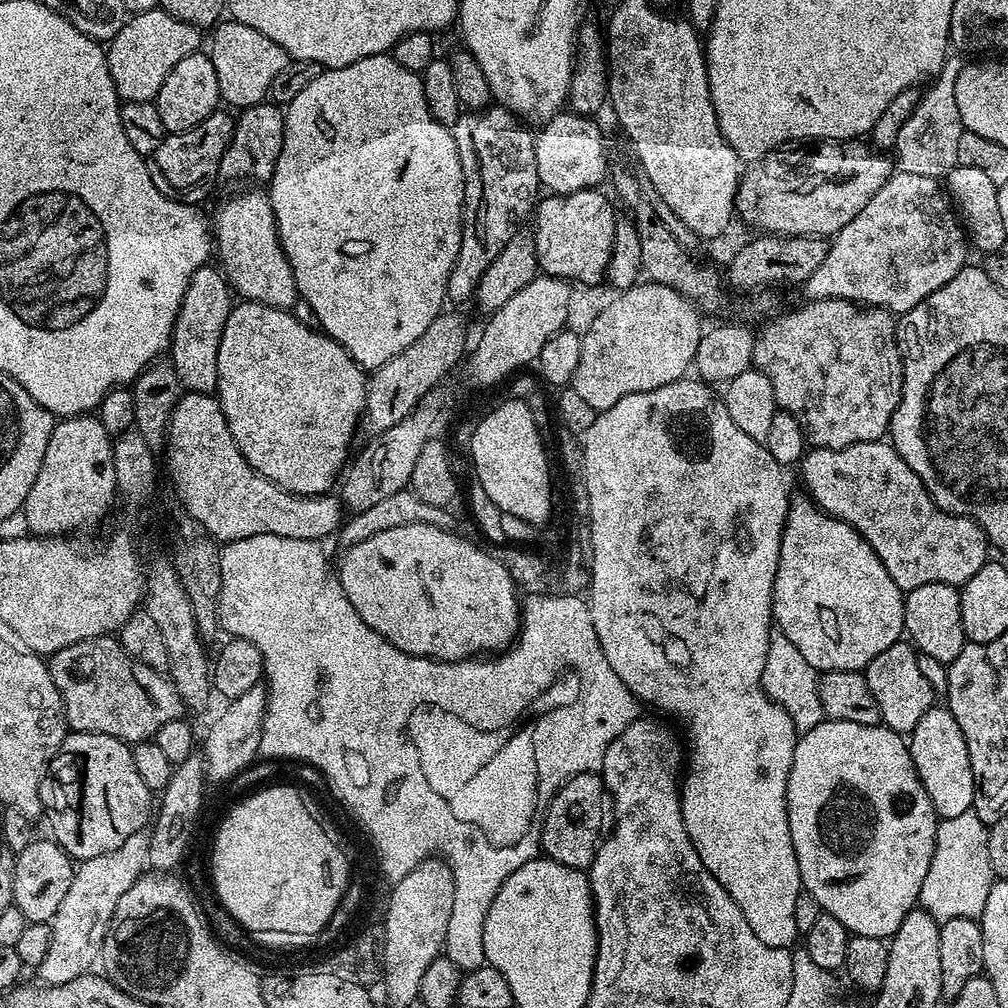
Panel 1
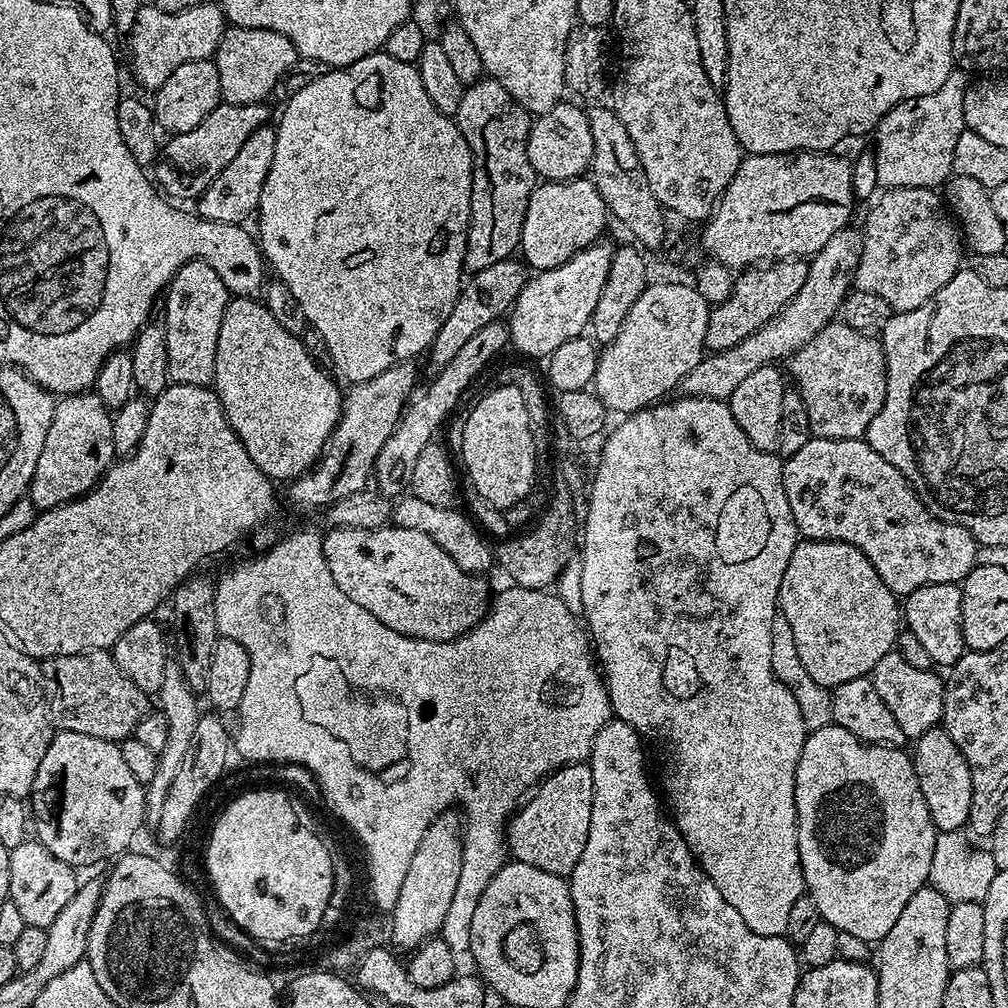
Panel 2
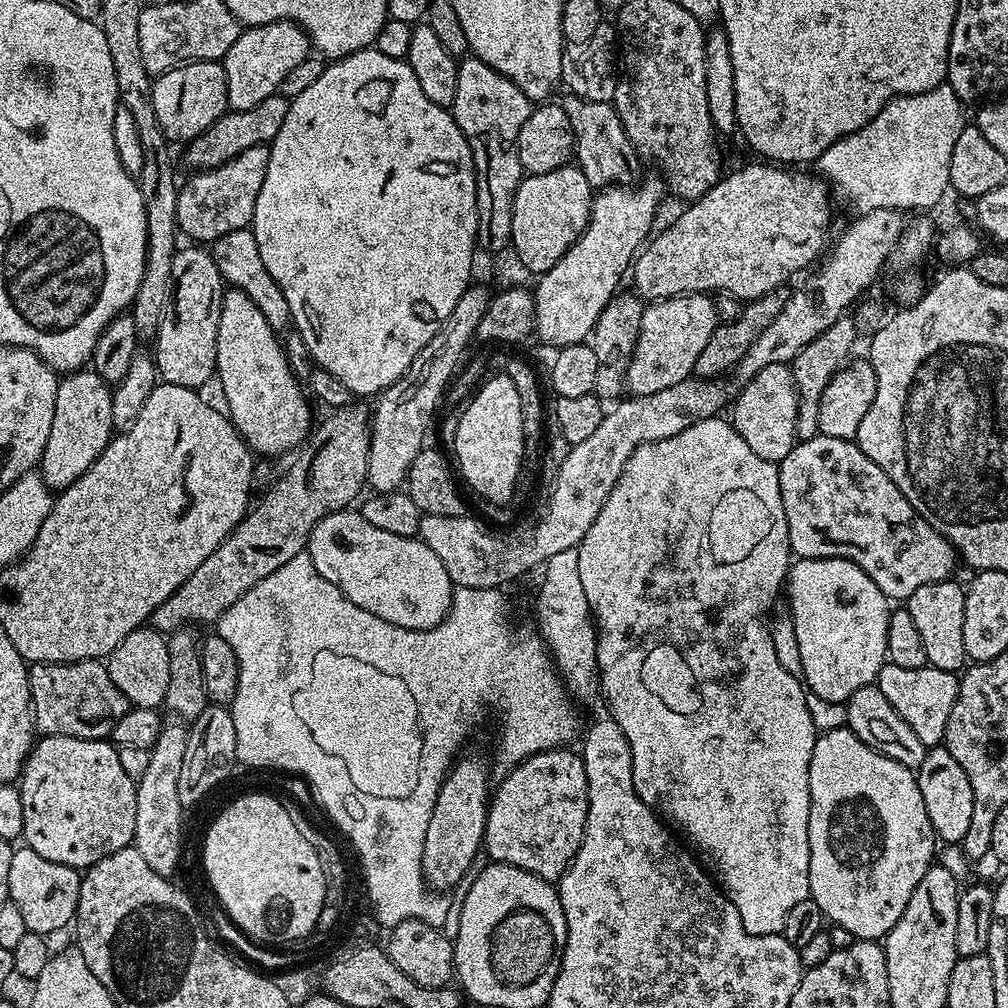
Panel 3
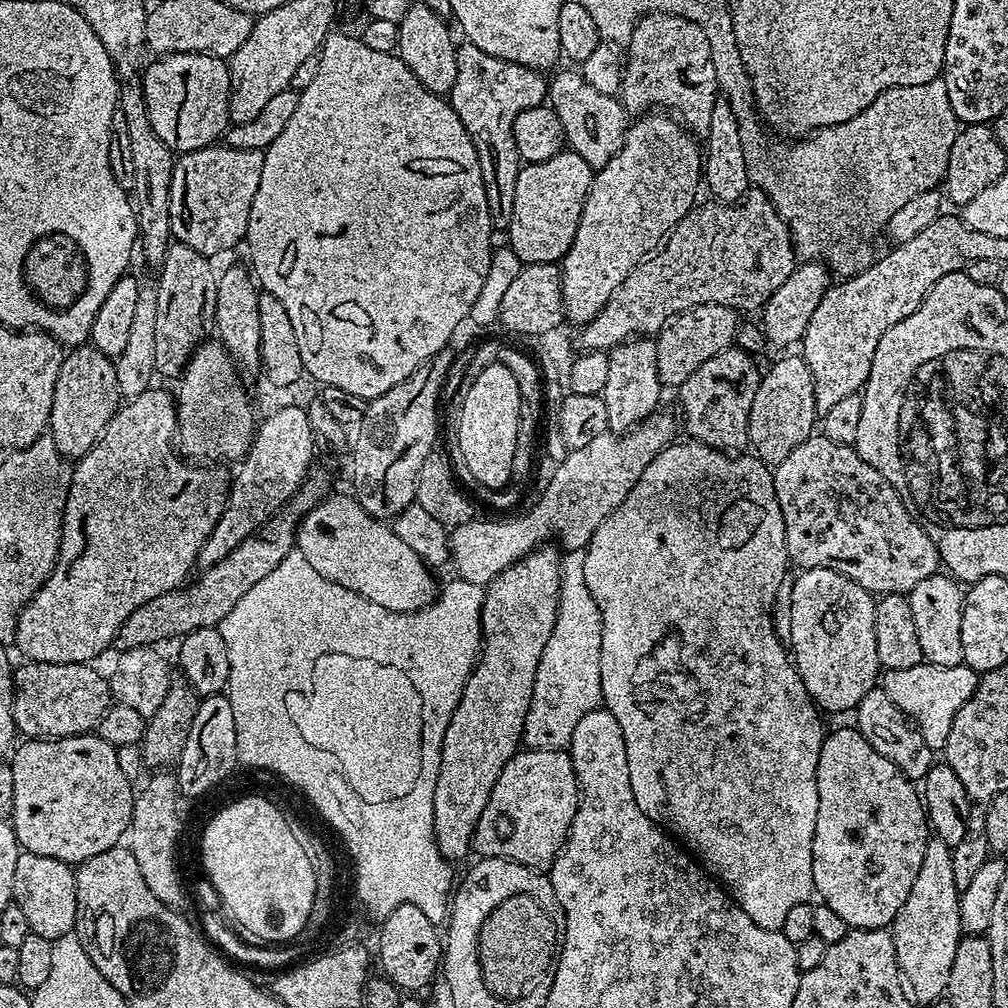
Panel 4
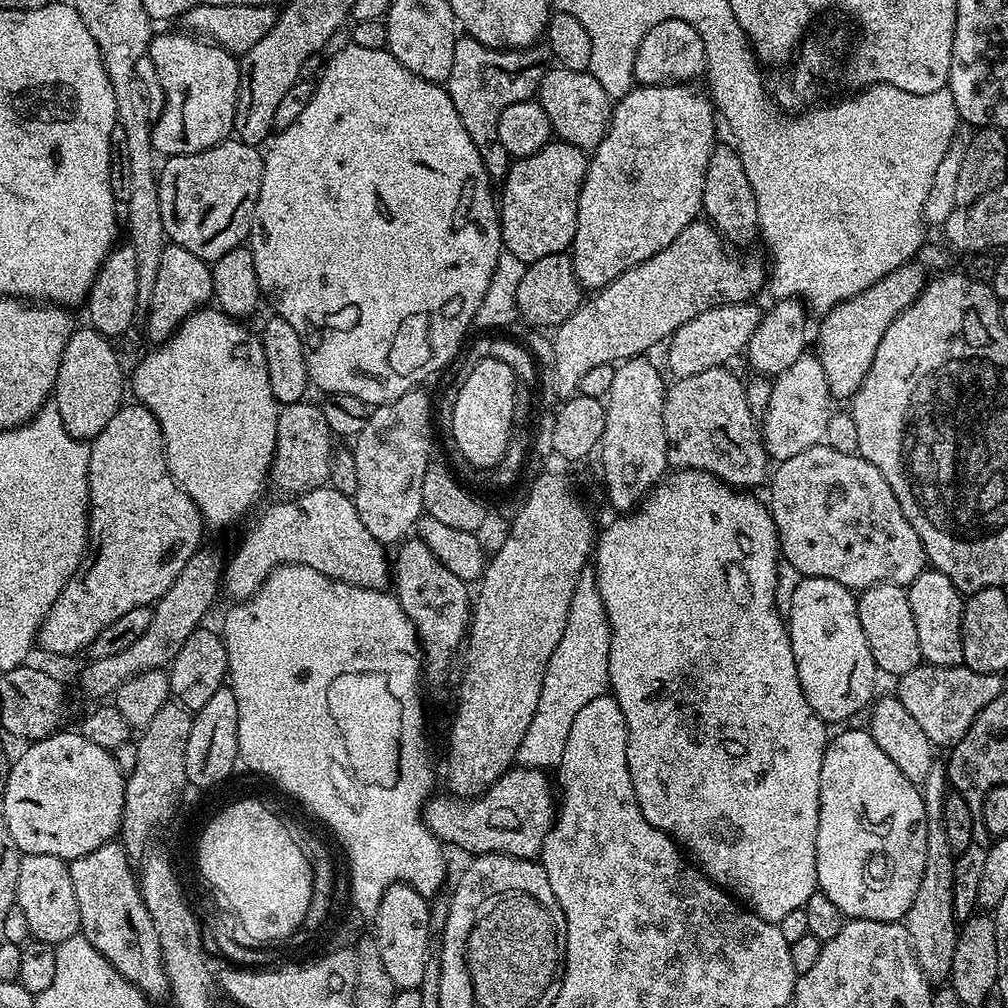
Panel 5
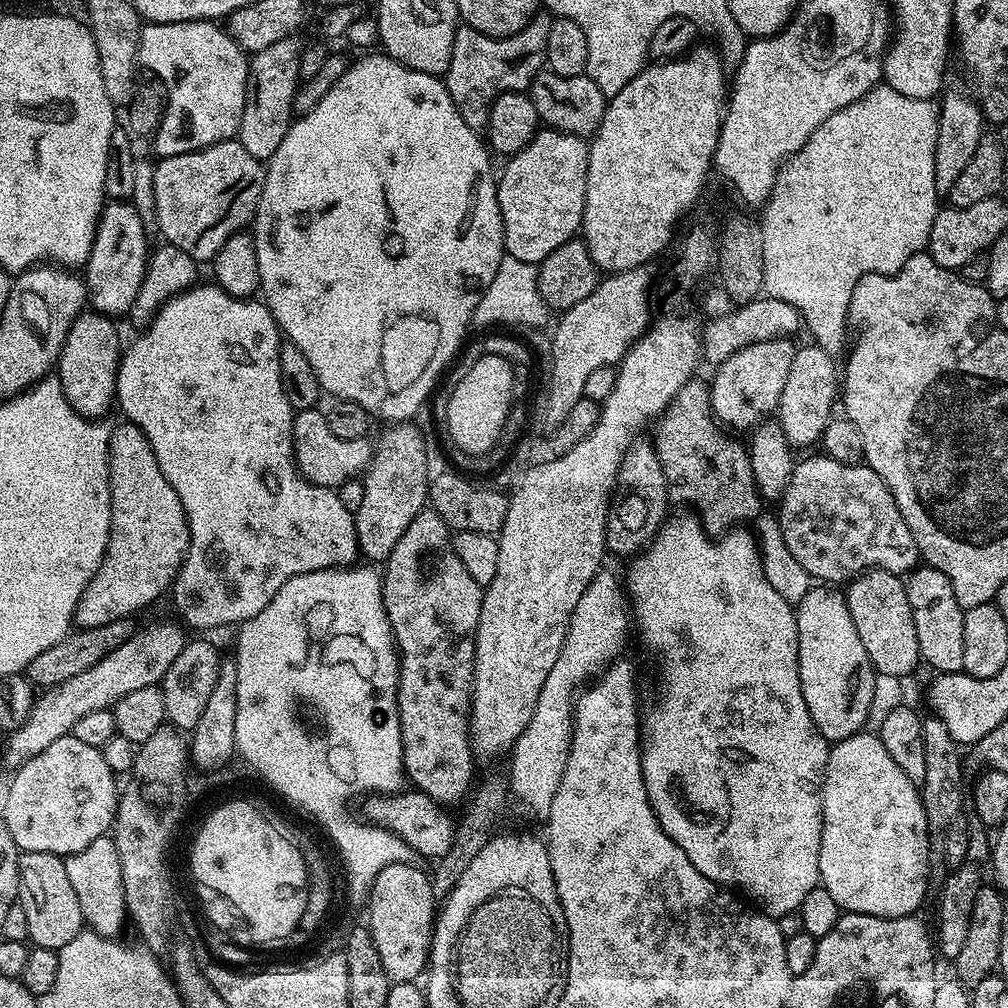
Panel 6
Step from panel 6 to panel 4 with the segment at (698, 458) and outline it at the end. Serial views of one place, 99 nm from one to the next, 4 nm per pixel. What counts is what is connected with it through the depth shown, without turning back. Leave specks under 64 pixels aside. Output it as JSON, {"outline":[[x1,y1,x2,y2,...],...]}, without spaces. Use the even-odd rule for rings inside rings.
{"outline":[[729,346,714,358,702,362,686,382,678,386,682,428,698,444,717,448,719,452,739,453,749,447,748,418,750,402,760,385,761,373,751,355,739,346],[684,415,684,420,683,416]]}

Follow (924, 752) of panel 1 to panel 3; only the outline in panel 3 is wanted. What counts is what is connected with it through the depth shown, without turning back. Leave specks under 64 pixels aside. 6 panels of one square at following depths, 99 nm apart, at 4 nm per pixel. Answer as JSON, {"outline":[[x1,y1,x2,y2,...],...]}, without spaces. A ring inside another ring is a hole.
{"outline":[[937,746,925,751,915,773,918,790,922,790,922,802,926,802,926,814,930,814,930,826,936,832,937,841,948,846,959,845,966,838,970,814,974,814,974,794,970,778,966,778,966,770,958,766,958,761,948,748]]}

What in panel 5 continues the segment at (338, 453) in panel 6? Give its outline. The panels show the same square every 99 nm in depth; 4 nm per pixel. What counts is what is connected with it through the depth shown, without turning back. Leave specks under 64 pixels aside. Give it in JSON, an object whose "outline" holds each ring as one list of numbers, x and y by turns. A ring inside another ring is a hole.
{"outline":[[319,403,285,404,278,414,278,428,276,434,276,453,272,455,272,469,270,471,270,484,280,492,288,492,289,497,295,498,301,492,313,492,316,488,323,488,329,483,331,460,334,453,334,437,330,426,326,426,324,409]]}

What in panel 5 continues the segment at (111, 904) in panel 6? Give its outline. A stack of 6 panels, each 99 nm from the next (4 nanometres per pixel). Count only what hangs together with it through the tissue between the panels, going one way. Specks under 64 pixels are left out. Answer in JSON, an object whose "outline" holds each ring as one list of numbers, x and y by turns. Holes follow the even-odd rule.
{"outline":[[109,842,98,846,98,850,90,850,82,858,68,864,70,878,74,882,74,894,78,894,78,910,80,911,80,932,108,959,110,966,122,974,138,990,142,990,149,998,167,997,170,989,168,976,164,973,164,962,160,958,158,930,154,930,154,922,150,918,150,910,146,910,146,902,138,887,138,876,131,868,130,857,119,842]]}

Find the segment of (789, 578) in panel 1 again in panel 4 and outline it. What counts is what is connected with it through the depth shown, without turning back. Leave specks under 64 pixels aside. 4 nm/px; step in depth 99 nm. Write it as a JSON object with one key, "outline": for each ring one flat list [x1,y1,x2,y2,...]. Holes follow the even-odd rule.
{"outline":[[805,568,795,579,790,655,798,674,810,698,825,713,855,708,871,688,877,687,882,672,878,642,874,642,873,593,829,568]]}

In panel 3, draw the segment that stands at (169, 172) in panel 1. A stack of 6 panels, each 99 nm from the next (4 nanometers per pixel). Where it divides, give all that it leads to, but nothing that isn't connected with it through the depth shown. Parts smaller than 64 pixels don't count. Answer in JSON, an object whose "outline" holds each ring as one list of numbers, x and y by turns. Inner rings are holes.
{"outline":[[277,94,266,98,266,102,258,102,258,106,250,106,250,110,225,112,206,130,202,130,198,138,187,141,185,148,188,149,184,152,185,162,190,167,196,168,192,170,197,173,209,172,211,168,217,168,238,158,238,154,242,154,242,150,250,150,250,146,271,145,278,130,282,130,282,122,286,122,286,110,289,103,289,97]]}

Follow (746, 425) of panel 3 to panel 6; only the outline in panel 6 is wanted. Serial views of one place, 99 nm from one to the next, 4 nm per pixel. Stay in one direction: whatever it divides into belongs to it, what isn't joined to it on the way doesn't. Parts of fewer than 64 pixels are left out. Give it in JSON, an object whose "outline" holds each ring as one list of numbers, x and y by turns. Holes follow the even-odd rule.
{"outline":[[814,342,797,347,794,362,790,362,790,374,782,390,778,419,793,449,808,448,824,435,828,421,833,419,832,403,838,400,838,364,826,350]]}

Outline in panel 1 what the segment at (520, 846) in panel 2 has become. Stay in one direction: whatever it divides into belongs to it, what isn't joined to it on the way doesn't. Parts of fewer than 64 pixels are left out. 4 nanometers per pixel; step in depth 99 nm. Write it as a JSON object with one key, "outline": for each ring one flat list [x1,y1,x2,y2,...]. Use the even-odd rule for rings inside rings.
{"outline":[[579,772,578,775,571,776,556,791,556,797,548,803,548,810,544,814,544,825,540,831,540,847,543,855,562,866,587,870,594,862,602,837,611,833,613,823,612,795,604,785,603,775,595,772]]}

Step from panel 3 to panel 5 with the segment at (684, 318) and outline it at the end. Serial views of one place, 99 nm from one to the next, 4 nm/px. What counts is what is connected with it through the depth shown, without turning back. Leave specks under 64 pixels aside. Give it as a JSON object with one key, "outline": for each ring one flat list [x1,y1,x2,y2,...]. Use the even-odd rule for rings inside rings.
{"outline":[[756,302,747,304,723,304,717,308,698,314,698,318,690,318,667,341,668,368,673,377,702,374,702,370,725,367,736,355,747,349,754,330,758,330,758,322,762,308]]}

